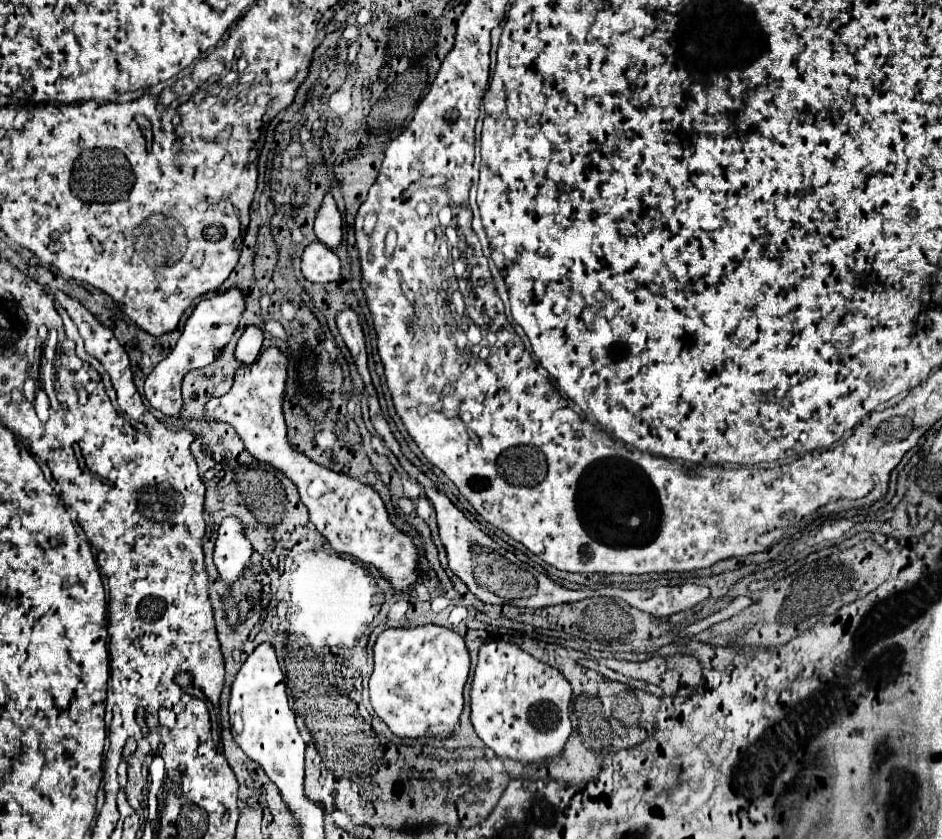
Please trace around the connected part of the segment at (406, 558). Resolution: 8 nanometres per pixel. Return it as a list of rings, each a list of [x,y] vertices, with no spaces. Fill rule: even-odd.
[[[271,346],[253,364],[237,368],[233,388],[225,396],[211,398],[205,404],[203,420],[229,422],[257,462],[269,464],[287,476],[297,486],[303,504],[309,508],[311,522],[337,554],[349,554],[375,566],[393,590],[411,592],[419,580],[419,550],[415,542],[395,527],[381,496],[371,486],[323,468],[291,446],[281,410],[285,380],[287,358],[279,348]]]

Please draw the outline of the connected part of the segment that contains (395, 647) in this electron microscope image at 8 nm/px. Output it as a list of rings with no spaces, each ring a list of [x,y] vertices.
[[[445,626],[387,628],[375,646],[375,668],[369,680],[369,698],[377,716],[399,738],[449,738],[459,728],[463,688],[469,678],[469,650],[455,630]]]

